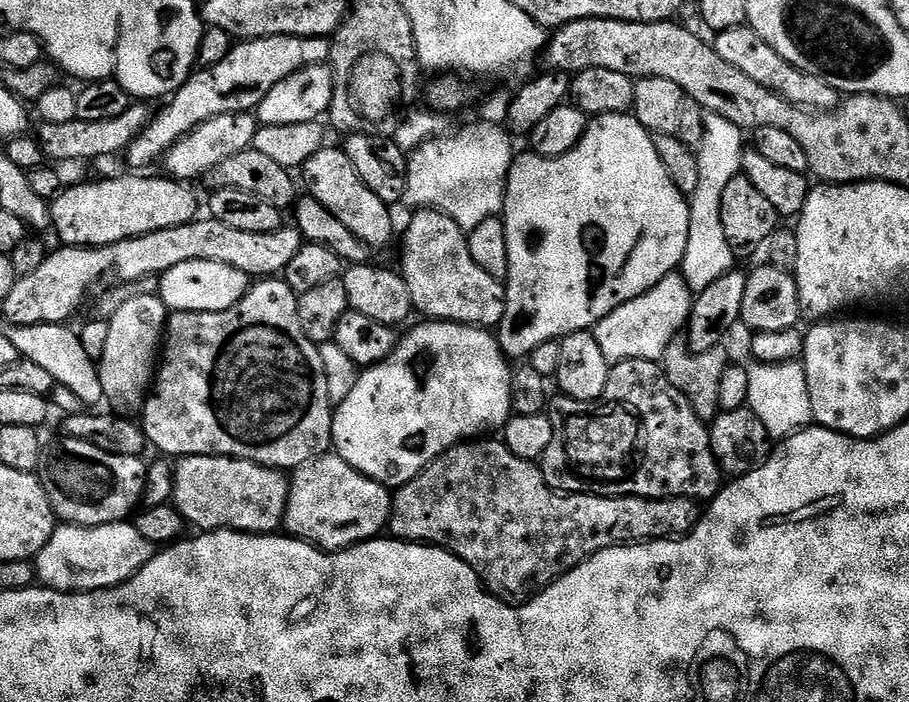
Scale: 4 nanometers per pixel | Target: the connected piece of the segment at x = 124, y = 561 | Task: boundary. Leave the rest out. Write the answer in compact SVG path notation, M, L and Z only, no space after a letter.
M121 522L103 524L93 528L84 528L81 524L61 523L54 530L50 542L42 546L42 550L34 557L36 579L43 587L53 588L56 592L101 592L104 588L116 588L126 583L150 558L158 551L157 545L146 542L142 534L138 534L135 523Z

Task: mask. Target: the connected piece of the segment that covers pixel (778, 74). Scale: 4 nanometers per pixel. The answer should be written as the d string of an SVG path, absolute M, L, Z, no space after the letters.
M745 26L717 32L711 45L725 62L730 62L730 66L742 70L742 74L749 78L754 78L758 86L766 86L766 90L786 98L800 108L827 112L841 103L841 93L834 91L826 82L822 82L822 78L814 78L814 74L806 74L798 70L798 66L790 66L790 62L786 62L786 58L782 58L778 50L774 50L774 46L767 44L752 28Z

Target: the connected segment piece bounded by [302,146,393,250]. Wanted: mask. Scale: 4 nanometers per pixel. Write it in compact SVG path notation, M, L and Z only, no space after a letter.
M325 146L318 150L318 154L304 164L302 175L308 187L305 188L307 195L322 202L322 206L326 206L326 210L330 210L330 214L334 214L334 218L338 218L338 222L342 222L342 226L346 226L346 230L350 230L350 234L354 234L354 238L362 241L369 250L384 248L391 242L393 209L384 204L374 190L362 182L362 178L358 178L358 170L354 170L354 162L350 162L343 147Z

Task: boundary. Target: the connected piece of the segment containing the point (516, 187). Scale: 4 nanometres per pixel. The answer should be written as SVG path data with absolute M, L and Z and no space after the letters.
M610 114L609 116L597 116L589 123L586 134L566 154L558 158L546 158L535 154L528 156L517 155L512 161L512 169L508 175L508 185L504 191L504 211L502 219L506 230L506 254L508 255L508 279L506 281L506 310L502 322L498 325L498 339L500 349L504 355L513 361L520 362L531 357L532 352L542 342L547 340L560 340L575 332L587 332L595 329L596 324L606 314L610 314L618 306L646 294L662 278L666 278L672 272L677 271L684 263L686 254L686 242L690 238L690 210L688 209L689 197L684 196L670 182L670 174L666 174L666 166L662 166L662 158L658 158L658 150L654 150L654 137L646 131L635 115Z

